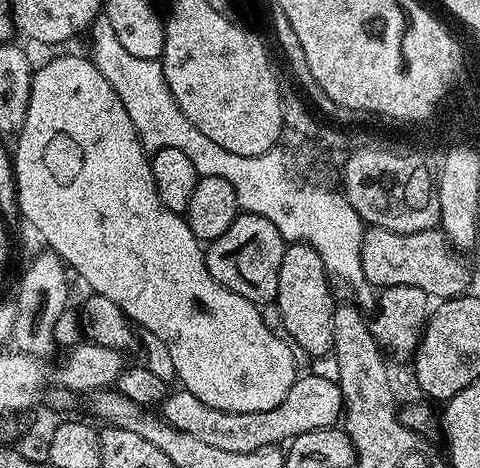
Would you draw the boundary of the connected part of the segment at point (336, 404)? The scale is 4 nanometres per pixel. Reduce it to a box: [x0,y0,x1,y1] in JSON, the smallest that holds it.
[159,372,343,452]

